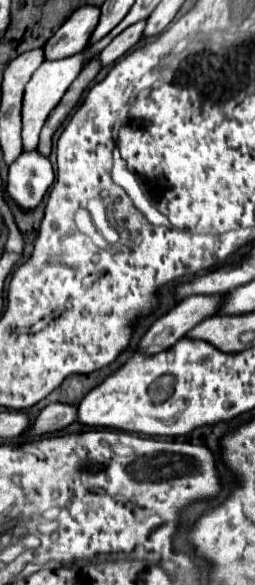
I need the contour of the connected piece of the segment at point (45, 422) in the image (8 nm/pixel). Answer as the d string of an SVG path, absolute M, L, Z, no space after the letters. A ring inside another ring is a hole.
M49 404L37 418L33 420L29 432L31 434L47 434L61 430L77 420L77 406L73 404Z

